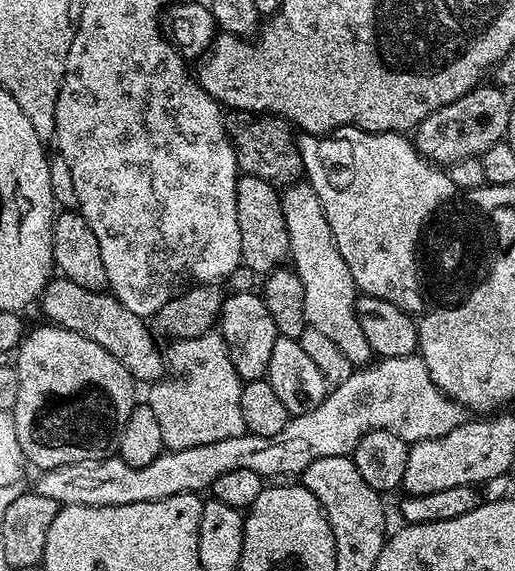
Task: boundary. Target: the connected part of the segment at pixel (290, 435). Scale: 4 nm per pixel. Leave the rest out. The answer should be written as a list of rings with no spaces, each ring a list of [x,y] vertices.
[[[417,354],[403,358],[381,358],[376,362],[370,362],[350,371],[334,388],[337,389],[334,392],[332,389],[326,395],[325,400],[319,402],[319,406],[315,406],[315,410],[290,418],[287,426],[283,426],[283,430],[274,436],[256,436],[246,432],[244,436],[223,438],[223,442],[207,442],[207,446],[191,446],[187,450],[174,452],[166,450],[159,458],[155,458],[155,462],[150,462],[147,466],[127,466],[127,462],[123,462],[116,454],[91,462],[71,462],[71,466],[44,469],[38,475],[41,477],[35,484],[36,491],[42,492],[47,498],[55,498],[61,506],[67,504],[71,506],[127,506],[135,502],[155,502],[184,492],[204,493],[204,488],[205,491],[212,489],[215,478],[219,478],[219,474],[227,474],[231,470],[255,470],[255,474],[259,474],[262,478],[296,477],[307,466],[311,466],[315,458],[349,456],[355,450],[359,438],[363,438],[363,434],[376,428],[391,430],[391,434],[403,438],[406,444],[412,446],[420,440],[447,434],[455,430],[455,426],[465,423],[467,419],[466,408],[446,396],[439,386],[435,386],[427,366]]]

